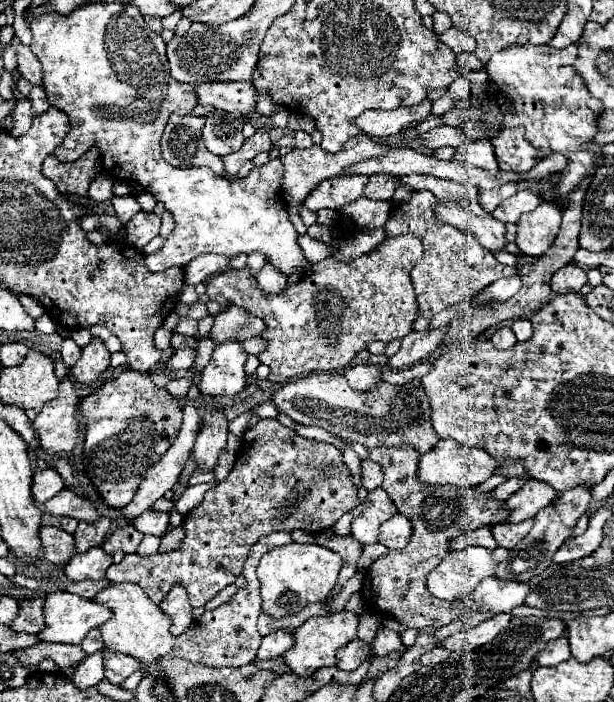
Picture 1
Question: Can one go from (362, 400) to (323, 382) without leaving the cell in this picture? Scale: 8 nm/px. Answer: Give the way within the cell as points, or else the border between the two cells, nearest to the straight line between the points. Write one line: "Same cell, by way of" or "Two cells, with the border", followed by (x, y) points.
Same cell, by way of (324, 386)

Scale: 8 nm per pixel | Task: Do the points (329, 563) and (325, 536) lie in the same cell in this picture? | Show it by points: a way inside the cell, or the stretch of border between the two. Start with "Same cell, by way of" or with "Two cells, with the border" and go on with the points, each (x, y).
Two cells, with the border (316, 542), (338, 553), (342, 559), (342, 569), (339, 573), (337, 584), (333, 587), (330, 595), (327, 595), (325, 602)

